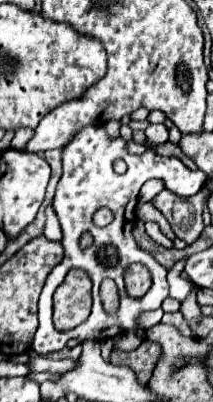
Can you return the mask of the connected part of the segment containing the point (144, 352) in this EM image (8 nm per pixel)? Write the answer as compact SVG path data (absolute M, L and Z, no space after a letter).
M144 341L138 349L134 351L112 351L112 365L126 365L130 367L136 377L138 377L138 383L140 385L146 385L148 379L152 377L152 371L154 371L154 365L160 357L160 345L154 343L154 341Z

